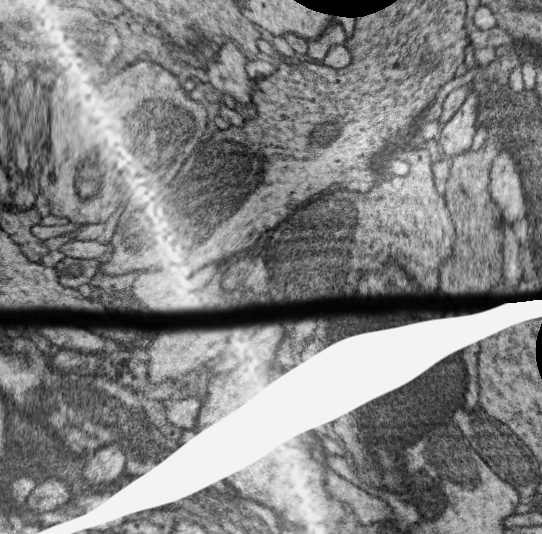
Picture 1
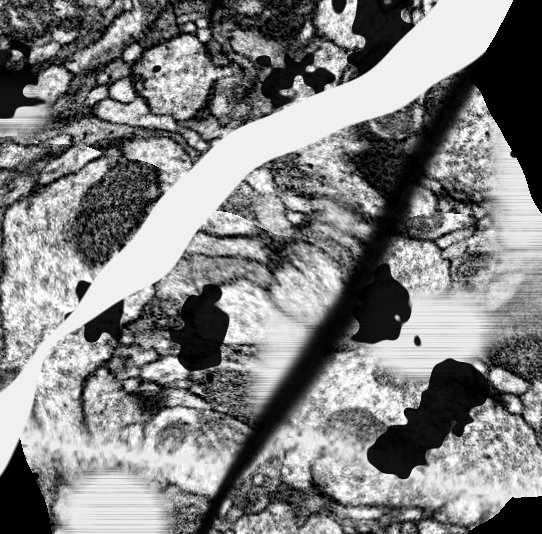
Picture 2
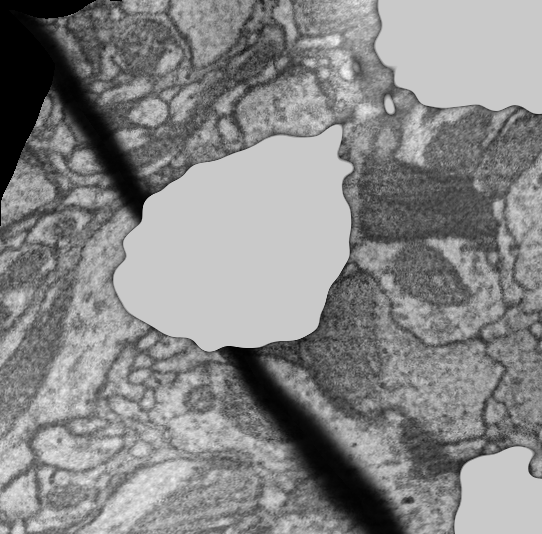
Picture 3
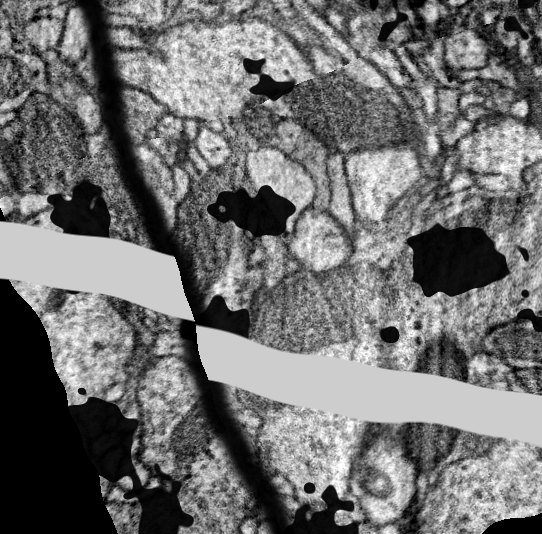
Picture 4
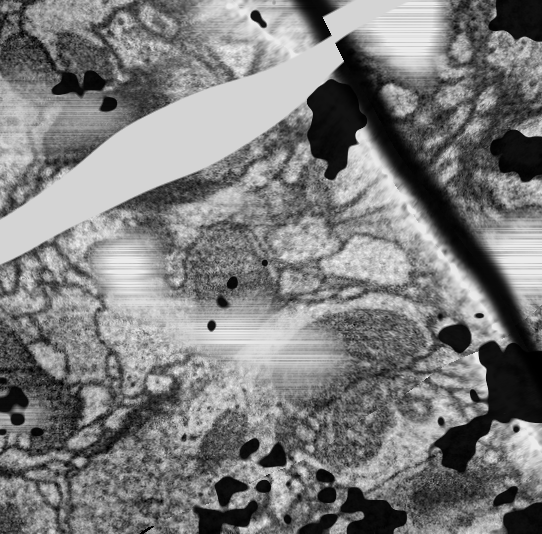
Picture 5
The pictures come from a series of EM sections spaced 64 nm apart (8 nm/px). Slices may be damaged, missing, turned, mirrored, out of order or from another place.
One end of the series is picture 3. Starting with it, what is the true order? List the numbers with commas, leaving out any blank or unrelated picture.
3, 1, 5, 2, 4

